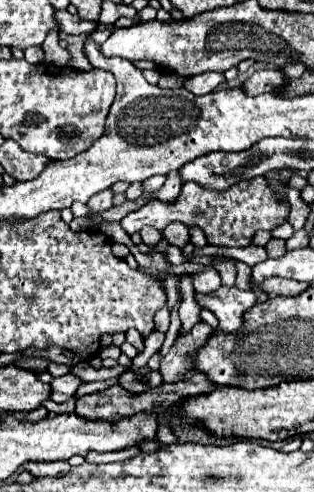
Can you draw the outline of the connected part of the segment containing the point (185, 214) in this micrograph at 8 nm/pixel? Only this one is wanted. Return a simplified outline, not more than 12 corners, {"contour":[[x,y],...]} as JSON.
{"contour":[[264,179],[232,191],[184,183],[176,203],[152,201],[120,225],[132,235],[172,221],[210,245],[248,247],[288,219]]}

